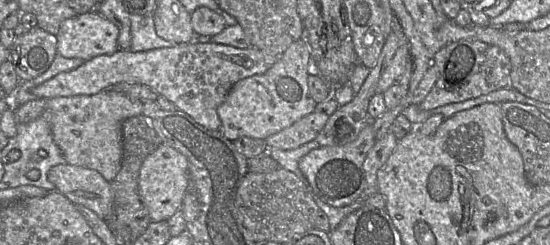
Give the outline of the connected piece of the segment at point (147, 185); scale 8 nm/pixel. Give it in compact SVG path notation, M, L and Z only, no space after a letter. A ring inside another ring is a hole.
M161 144L147 156L141 165L138 192L141 201L148 210L151 222L167 221L181 210L188 185L188 160L176 149Z

